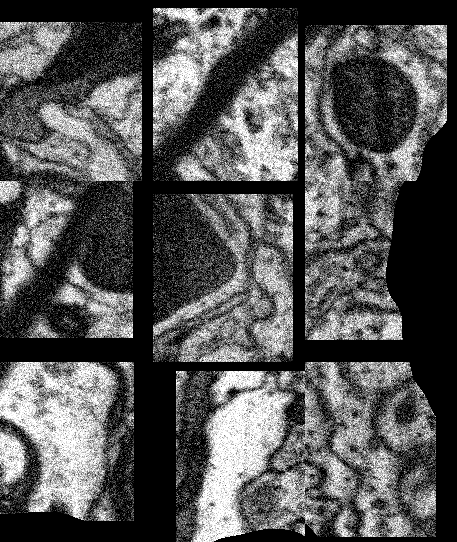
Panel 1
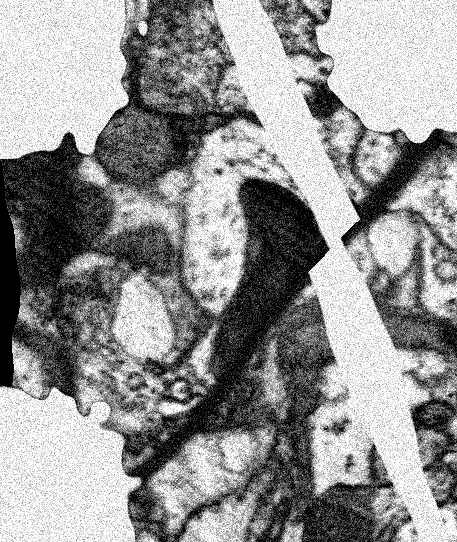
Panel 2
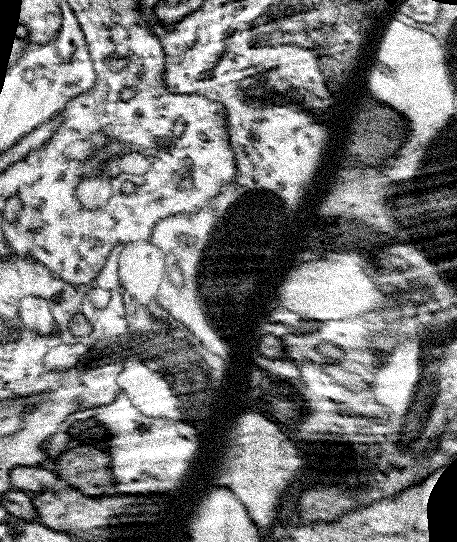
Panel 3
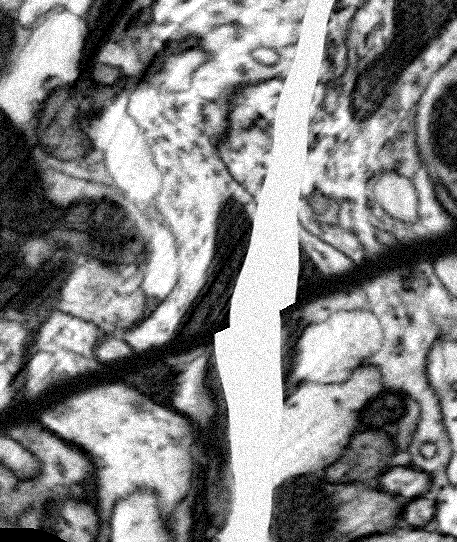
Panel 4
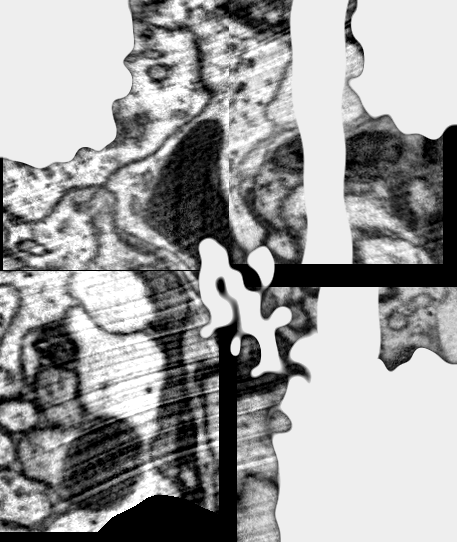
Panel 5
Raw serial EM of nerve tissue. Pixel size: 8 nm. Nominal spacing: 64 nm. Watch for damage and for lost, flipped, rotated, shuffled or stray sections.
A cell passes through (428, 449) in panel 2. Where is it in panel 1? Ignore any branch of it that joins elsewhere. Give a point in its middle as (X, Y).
(304, 439)

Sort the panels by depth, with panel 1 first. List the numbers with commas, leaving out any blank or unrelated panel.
1, 4, 5, 3, 2

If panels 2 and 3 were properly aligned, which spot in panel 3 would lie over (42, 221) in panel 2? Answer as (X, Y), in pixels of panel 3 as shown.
(449, 215)

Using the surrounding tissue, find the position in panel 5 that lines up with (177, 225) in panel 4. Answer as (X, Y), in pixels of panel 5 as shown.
(245, 143)

